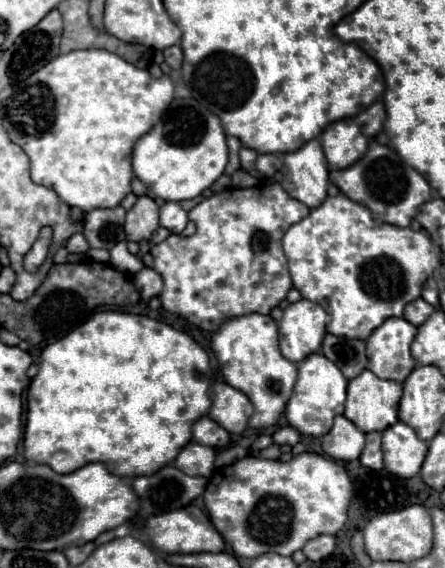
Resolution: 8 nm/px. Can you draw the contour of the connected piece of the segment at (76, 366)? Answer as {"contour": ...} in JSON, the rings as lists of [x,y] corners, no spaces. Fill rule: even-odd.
{"contour":[[[100,311],[100,313],[92,315],[86,323],[82,323],[80,327],[70,331],[66,337],[48,345],[40,355],[40,371],[32,379],[30,389],[28,389],[28,417],[26,417],[26,429],[24,429],[26,459],[30,459],[34,463],[48,465],[56,473],[72,473],[72,471],[80,469],[82,465],[94,463],[94,461],[108,463],[112,473],[118,473],[120,477],[126,477],[126,479],[156,473],[158,469],[162,469],[170,461],[174,461],[174,457],[182,451],[182,447],[190,443],[194,421],[198,421],[210,409],[210,397],[208,397],[210,385],[206,379],[208,365],[210,365],[210,361],[208,361],[206,351],[202,347],[198,347],[192,337],[188,337],[184,331],[172,329],[170,325],[166,325],[162,321],[156,321],[156,319],[150,319],[144,315],[120,313],[120,311]]]}

